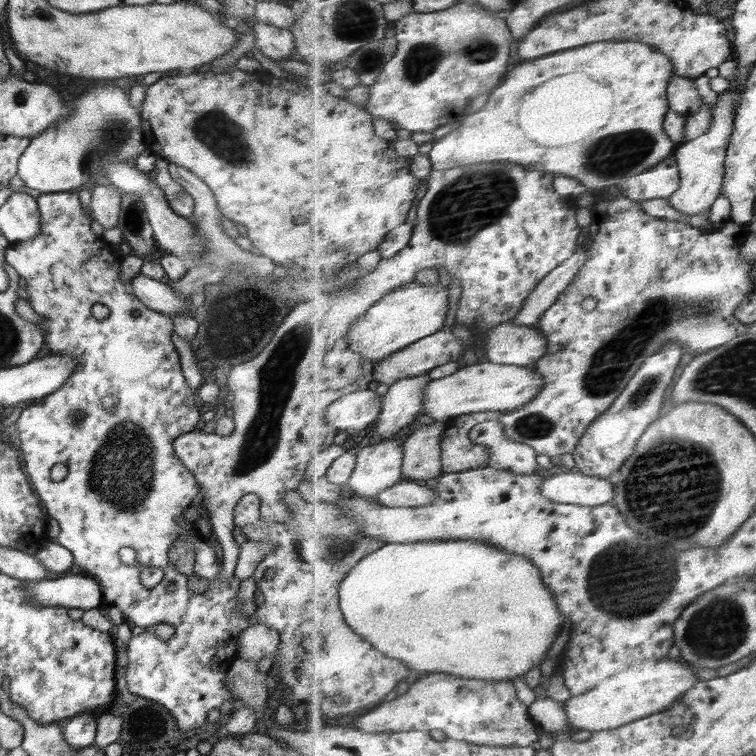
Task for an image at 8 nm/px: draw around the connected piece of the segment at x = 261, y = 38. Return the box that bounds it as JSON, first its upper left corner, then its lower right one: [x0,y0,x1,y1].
[252,22,295,60]

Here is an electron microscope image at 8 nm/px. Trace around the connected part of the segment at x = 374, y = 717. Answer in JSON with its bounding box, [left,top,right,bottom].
[352,674,542,747]

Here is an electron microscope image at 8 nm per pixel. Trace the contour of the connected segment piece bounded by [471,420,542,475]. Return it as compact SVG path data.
M500 421L482 422L472 430L471 437L476 444L484 444L490 448L488 467L523 472L525 475L542 472L538 451L533 446L506 437Z

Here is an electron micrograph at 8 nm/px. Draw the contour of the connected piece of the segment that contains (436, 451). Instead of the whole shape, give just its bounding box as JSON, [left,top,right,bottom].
[403,421,448,482]

